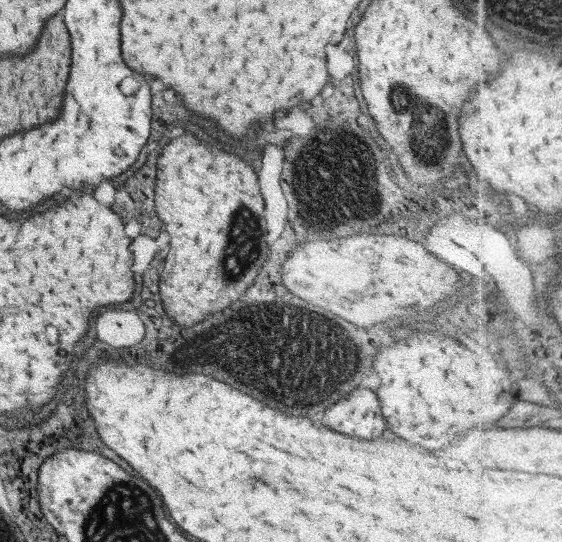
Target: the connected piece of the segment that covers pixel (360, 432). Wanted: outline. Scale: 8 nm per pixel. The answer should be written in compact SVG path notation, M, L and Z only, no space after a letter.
M370 388L356 389L350 397L330 405L322 421L330 431L362 439L376 439L386 428L378 398Z

